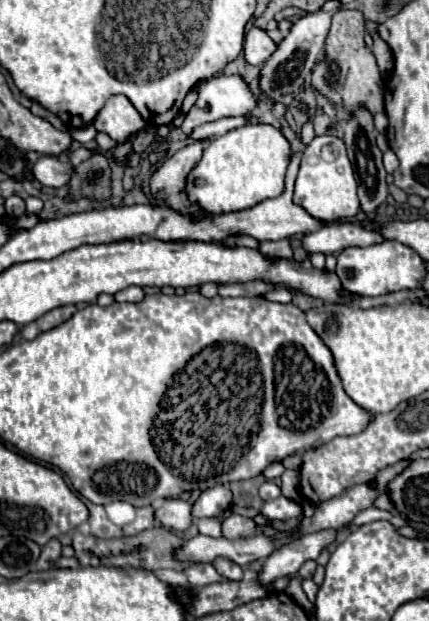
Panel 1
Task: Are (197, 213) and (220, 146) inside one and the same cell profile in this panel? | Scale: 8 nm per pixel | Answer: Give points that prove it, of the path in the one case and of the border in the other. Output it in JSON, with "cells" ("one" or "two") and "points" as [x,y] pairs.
{"cells":"two","points":[[206,142],[201,161],[193,167],[193,170],[186,178],[186,190],[190,200],[198,203],[207,213],[210,213],[210,216]]}

